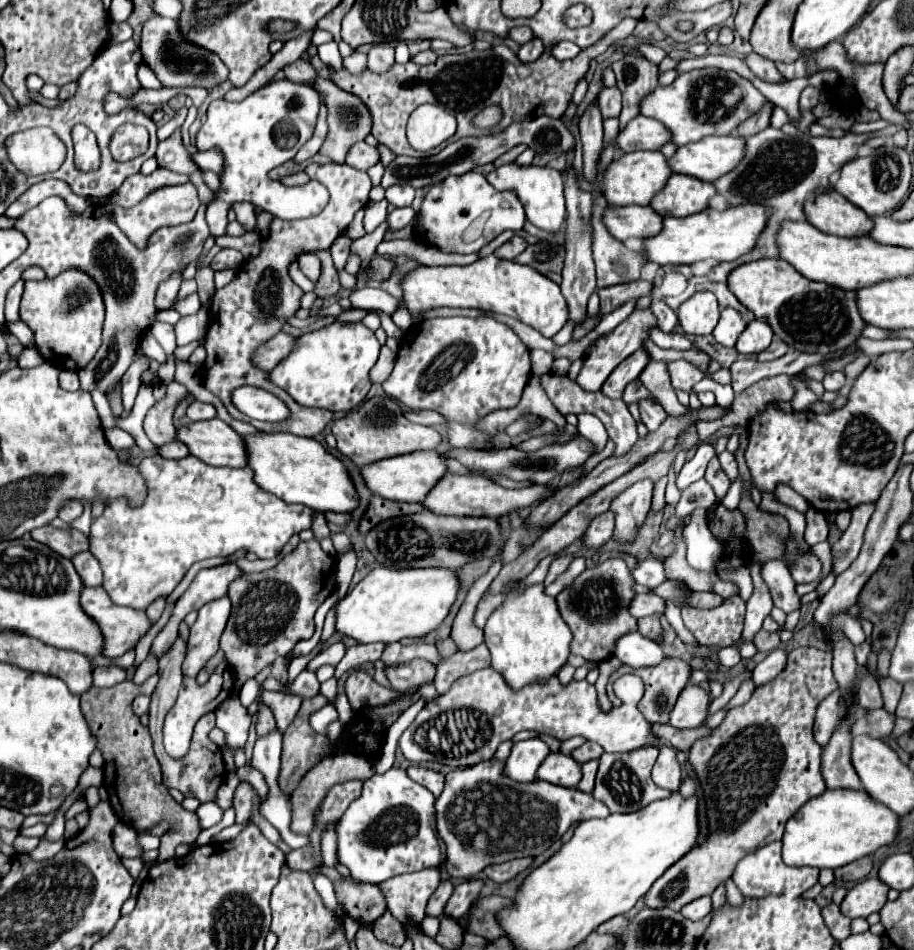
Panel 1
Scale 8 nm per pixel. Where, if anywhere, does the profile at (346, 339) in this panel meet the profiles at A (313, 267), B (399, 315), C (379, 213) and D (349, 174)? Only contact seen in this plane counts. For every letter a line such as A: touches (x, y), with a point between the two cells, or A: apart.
A: apart
B: apart
C: apart
D: touches (295, 399)

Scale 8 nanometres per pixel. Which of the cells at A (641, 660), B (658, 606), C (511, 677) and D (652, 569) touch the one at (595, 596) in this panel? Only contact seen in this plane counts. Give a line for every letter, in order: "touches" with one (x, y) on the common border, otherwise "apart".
A: touches (621, 637)
B: touches (632, 611)
C: touches (565, 624)
D: touches (634, 578)

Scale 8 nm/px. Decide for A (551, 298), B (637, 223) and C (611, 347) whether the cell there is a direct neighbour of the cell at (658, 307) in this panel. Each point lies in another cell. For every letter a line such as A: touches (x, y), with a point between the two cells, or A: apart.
A: apart
B: apart
C: touches (654, 317)

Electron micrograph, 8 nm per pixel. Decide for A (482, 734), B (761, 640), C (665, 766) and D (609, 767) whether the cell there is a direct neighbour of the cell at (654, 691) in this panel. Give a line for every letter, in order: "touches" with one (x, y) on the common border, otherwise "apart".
A: touches (639, 699)
B: apart
C: apart
D: apart

